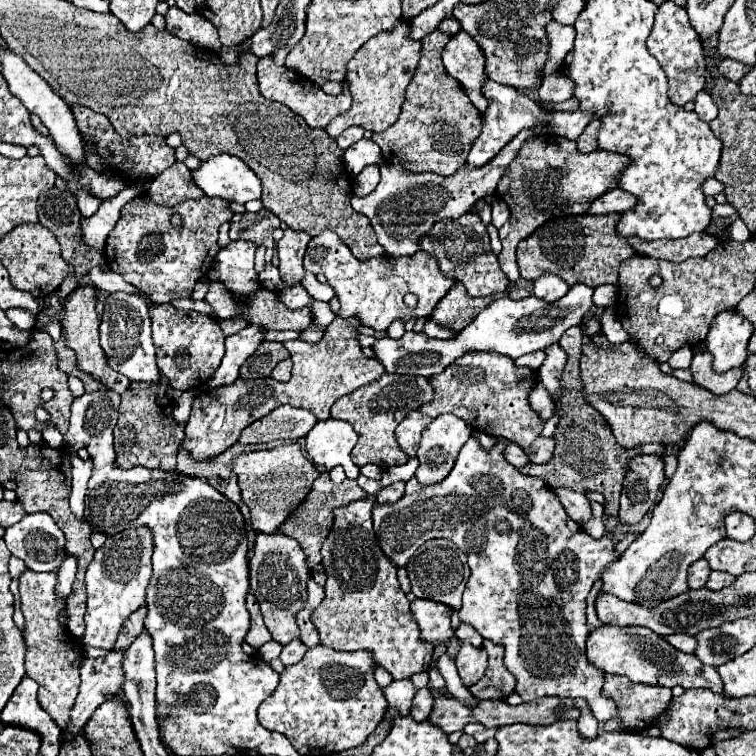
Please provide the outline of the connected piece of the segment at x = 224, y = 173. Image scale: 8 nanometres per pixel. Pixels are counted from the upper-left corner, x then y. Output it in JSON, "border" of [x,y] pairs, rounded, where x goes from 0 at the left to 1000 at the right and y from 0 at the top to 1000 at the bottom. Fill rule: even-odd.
{"border":[[[283,205],[272,213],[265,216],[262,224],[254,224],[254,242],[267,250],[270,258],[275,261],[294,261],[310,269],[325,269],[333,263],[344,263],[347,258],[347,242],[341,237],[341,231],[315,208],[310,205]]]}

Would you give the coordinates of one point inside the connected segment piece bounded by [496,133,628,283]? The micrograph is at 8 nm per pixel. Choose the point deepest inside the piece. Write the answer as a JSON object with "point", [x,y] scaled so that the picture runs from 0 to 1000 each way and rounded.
{"point":[725,234]}

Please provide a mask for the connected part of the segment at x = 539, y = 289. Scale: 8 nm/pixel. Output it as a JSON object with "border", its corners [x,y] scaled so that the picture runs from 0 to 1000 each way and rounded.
{"border":[[[717,364],[709,372],[704,372],[704,390],[717,398],[735,398],[751,388],[751,377],[738,364]]]}

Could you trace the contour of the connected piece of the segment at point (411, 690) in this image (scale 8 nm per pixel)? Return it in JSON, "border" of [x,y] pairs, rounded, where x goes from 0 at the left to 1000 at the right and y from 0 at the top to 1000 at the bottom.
{"border":[[[542,898],[519,901],[513,909],[508,909],[511,927],[513,927],[516,933],[524,933],[526,940],[529,940],[529,946],[542,943],[542,930],[545,930],[548,917],[550,917],[550,909],[545,906]]]}

